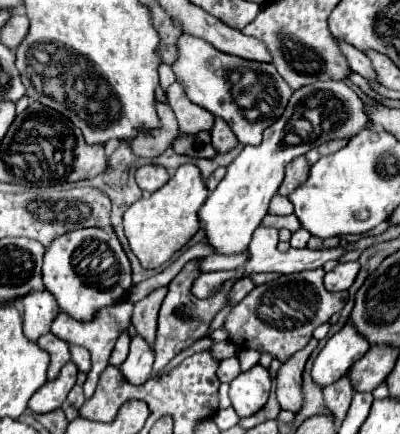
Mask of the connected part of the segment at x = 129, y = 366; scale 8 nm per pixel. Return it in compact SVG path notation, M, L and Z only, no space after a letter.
M134 336L130 342L130 354L126 362L118 366L118 370L122 372L126 382L140 386L152 376L152 362L154 362L154 350L140 336Z

